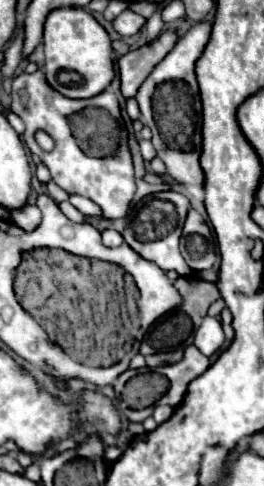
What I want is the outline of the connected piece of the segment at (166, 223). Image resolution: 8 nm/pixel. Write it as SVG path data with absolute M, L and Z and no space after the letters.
M172 190L166 192L164 196L166 196L166 200L160 200L160 196L158 196L140 208L140 212L134 216L134 222L126 226L124 238L134 252L138 252L142 258L154 262L158 268L176 270L180 276L190 276L192 268L188 268L186 260L180 254L180 248L178 248L178 240L180 240L180 232L182 232L180 226L184 224L184 218L190 210L190 202L186 196L172 192Z

